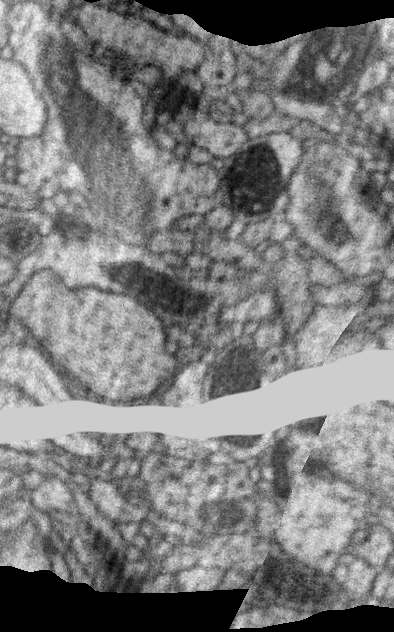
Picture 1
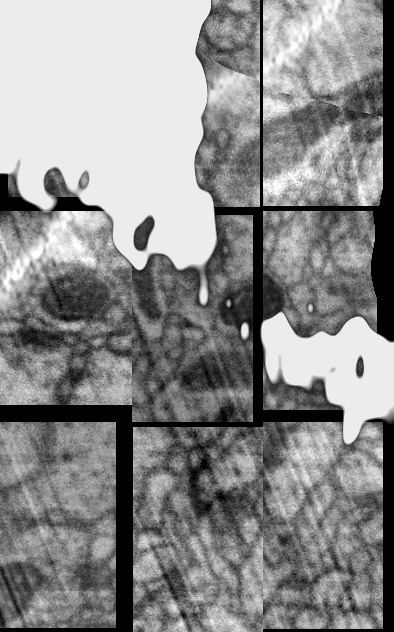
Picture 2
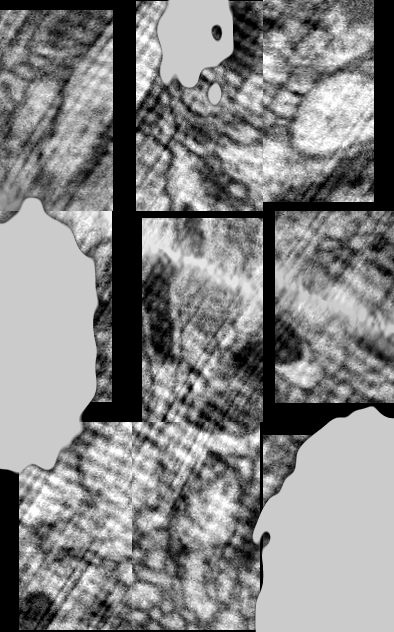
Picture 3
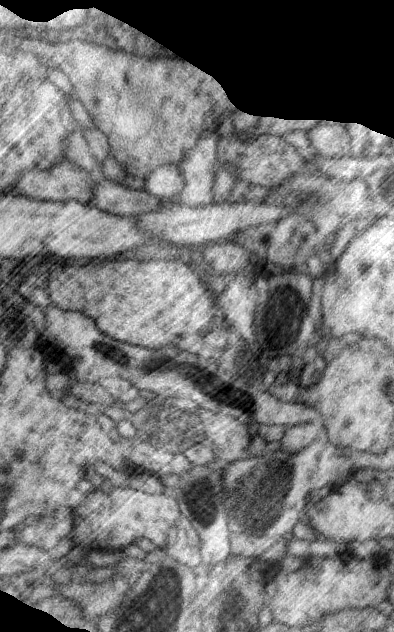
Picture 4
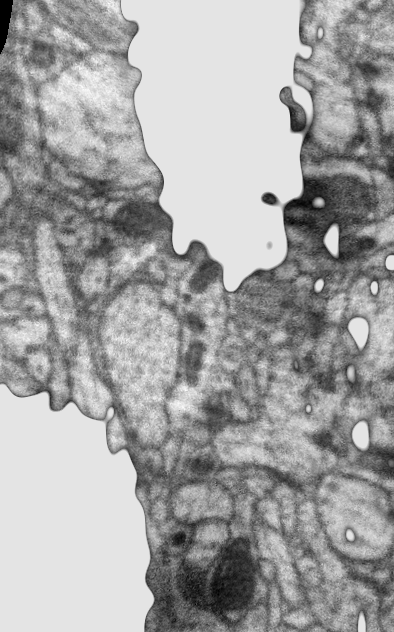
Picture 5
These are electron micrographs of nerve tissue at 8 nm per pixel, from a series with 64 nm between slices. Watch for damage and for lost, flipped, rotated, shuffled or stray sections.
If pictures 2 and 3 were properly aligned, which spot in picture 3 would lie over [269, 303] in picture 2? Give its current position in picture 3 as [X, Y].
[284, 351]

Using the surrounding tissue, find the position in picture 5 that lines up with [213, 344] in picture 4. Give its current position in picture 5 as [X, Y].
[163, 276]

